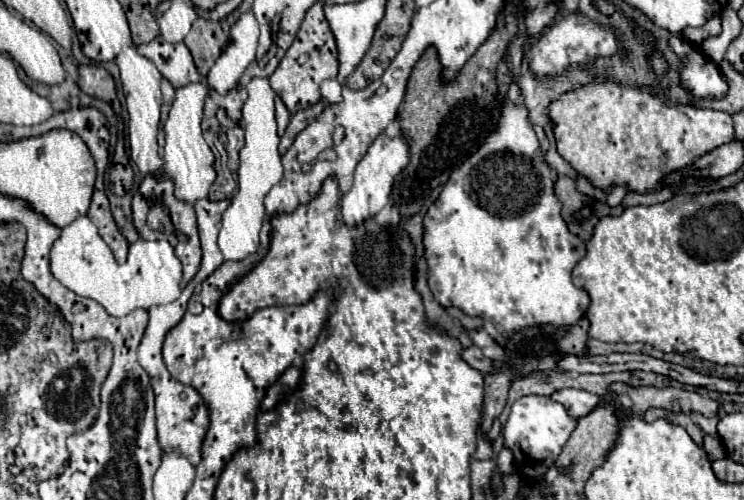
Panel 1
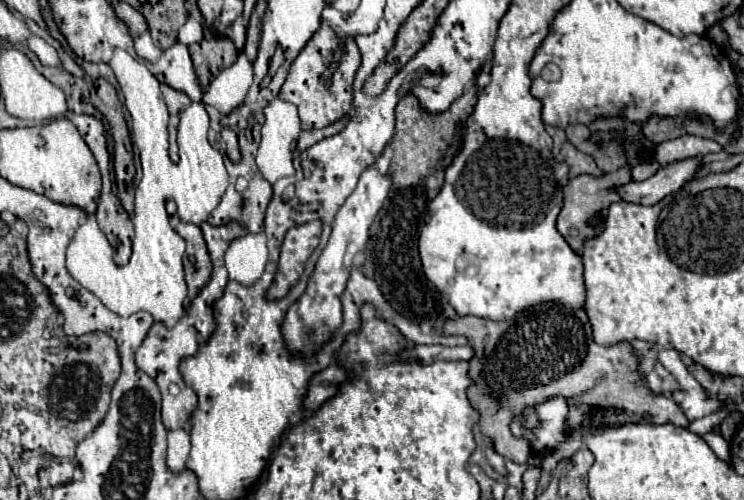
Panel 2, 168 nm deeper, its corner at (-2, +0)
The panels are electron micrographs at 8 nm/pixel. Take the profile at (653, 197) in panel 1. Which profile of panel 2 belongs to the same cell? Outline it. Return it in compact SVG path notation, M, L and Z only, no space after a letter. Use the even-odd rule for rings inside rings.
M684 159L670 165L660 167L650 179L646 181L630 181L616 189L622 201L640 203L640 205L654 205L662 201L666 195L676 193L700 167L698 159Z

